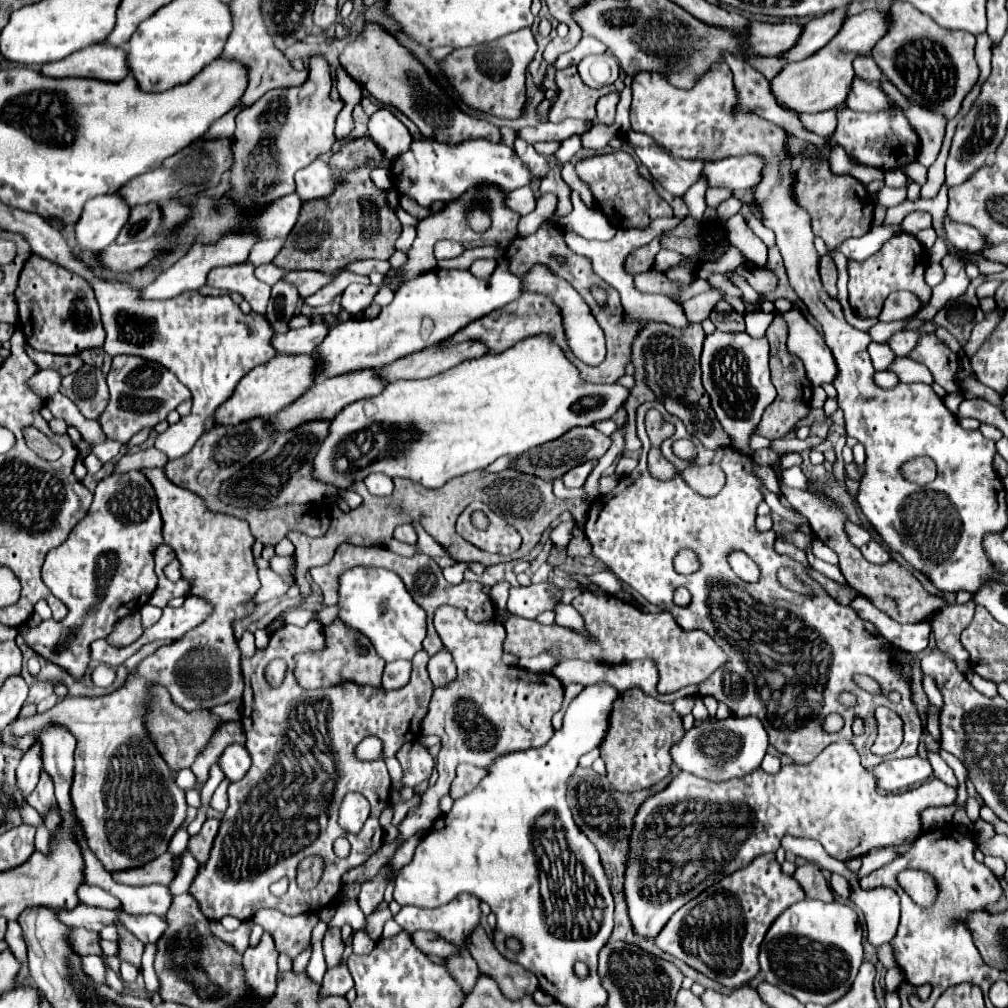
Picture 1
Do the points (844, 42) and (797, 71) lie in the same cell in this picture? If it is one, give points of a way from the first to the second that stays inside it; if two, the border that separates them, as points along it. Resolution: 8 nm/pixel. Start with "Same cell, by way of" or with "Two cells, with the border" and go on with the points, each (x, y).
Same cell, by way of (821, 59)

